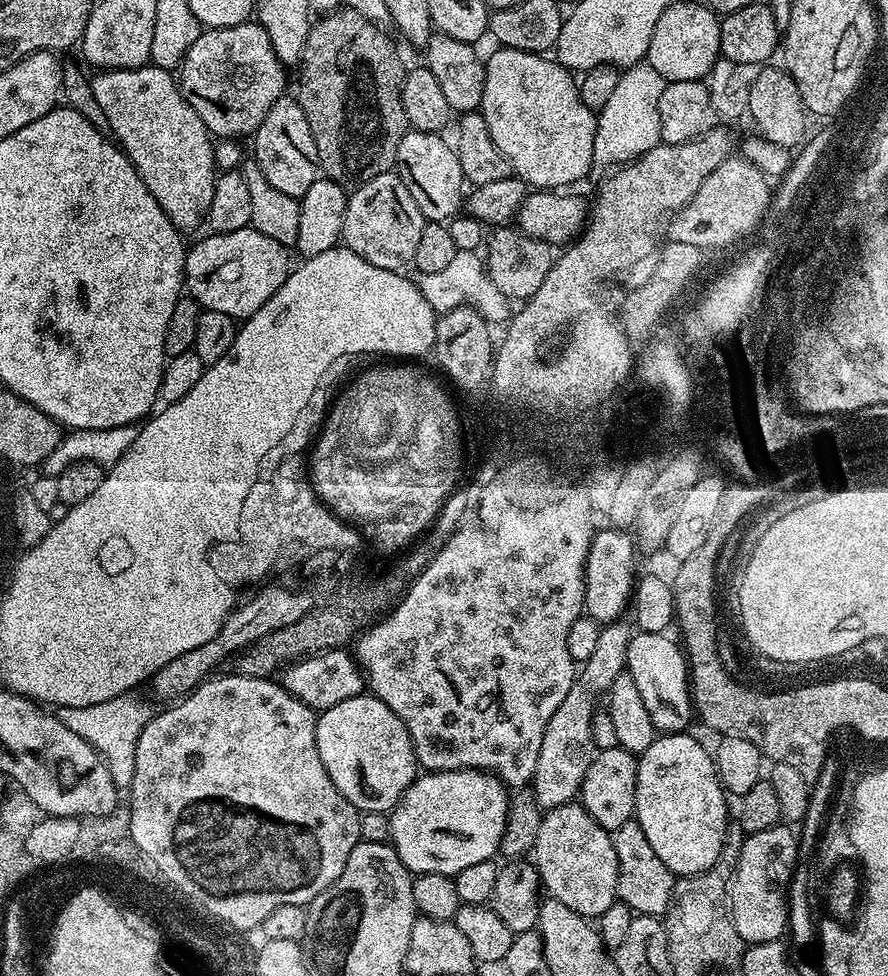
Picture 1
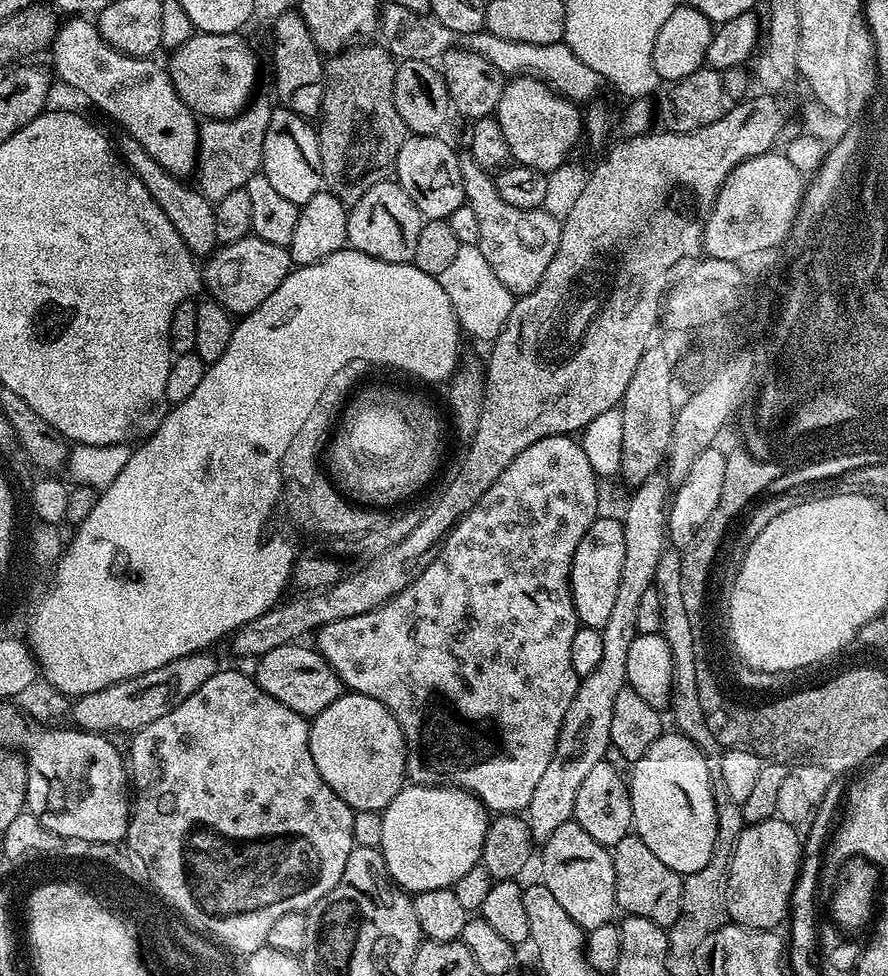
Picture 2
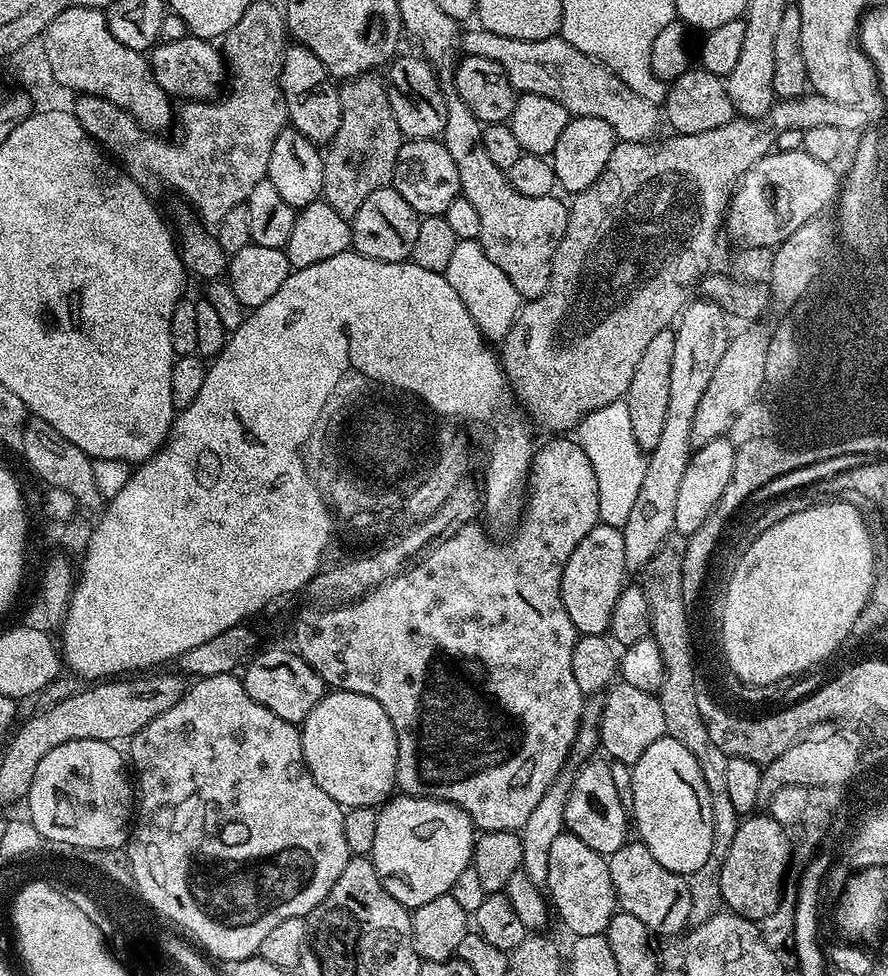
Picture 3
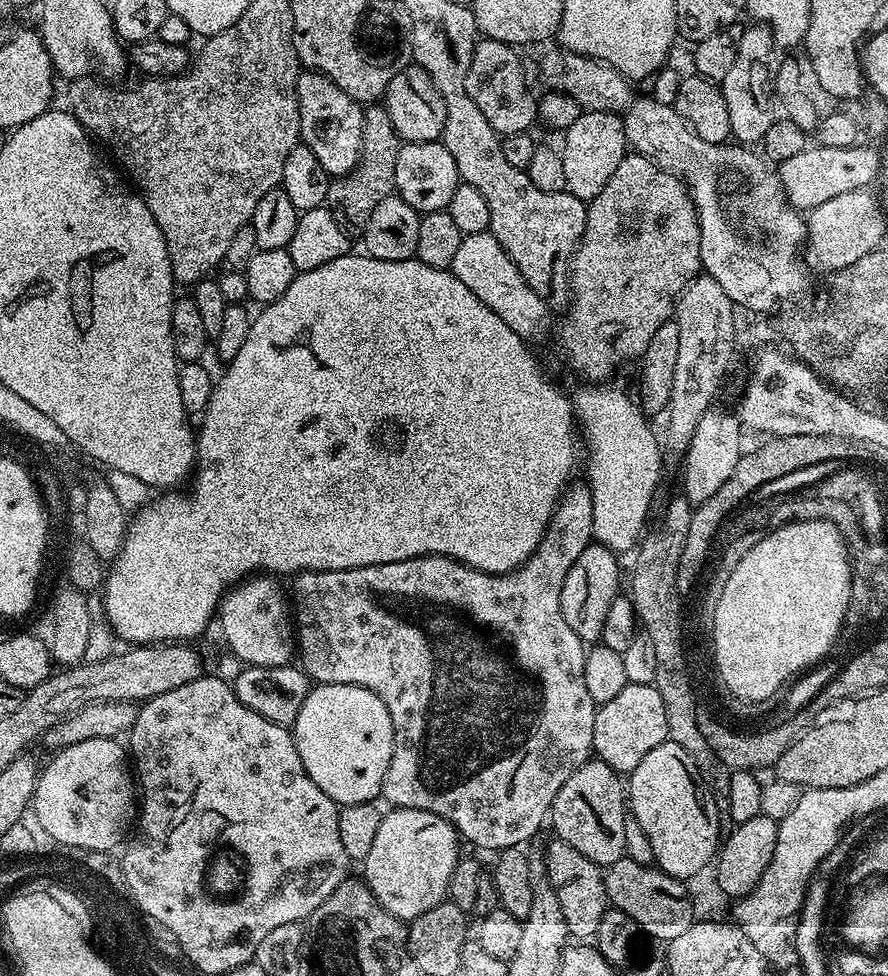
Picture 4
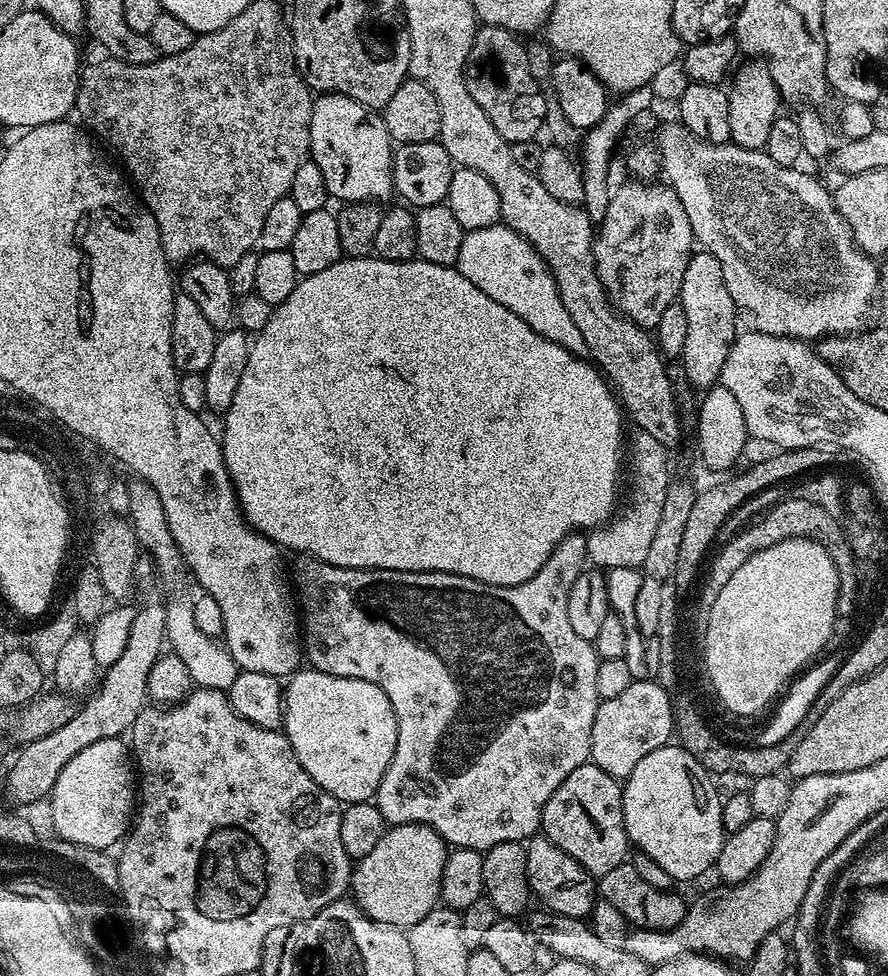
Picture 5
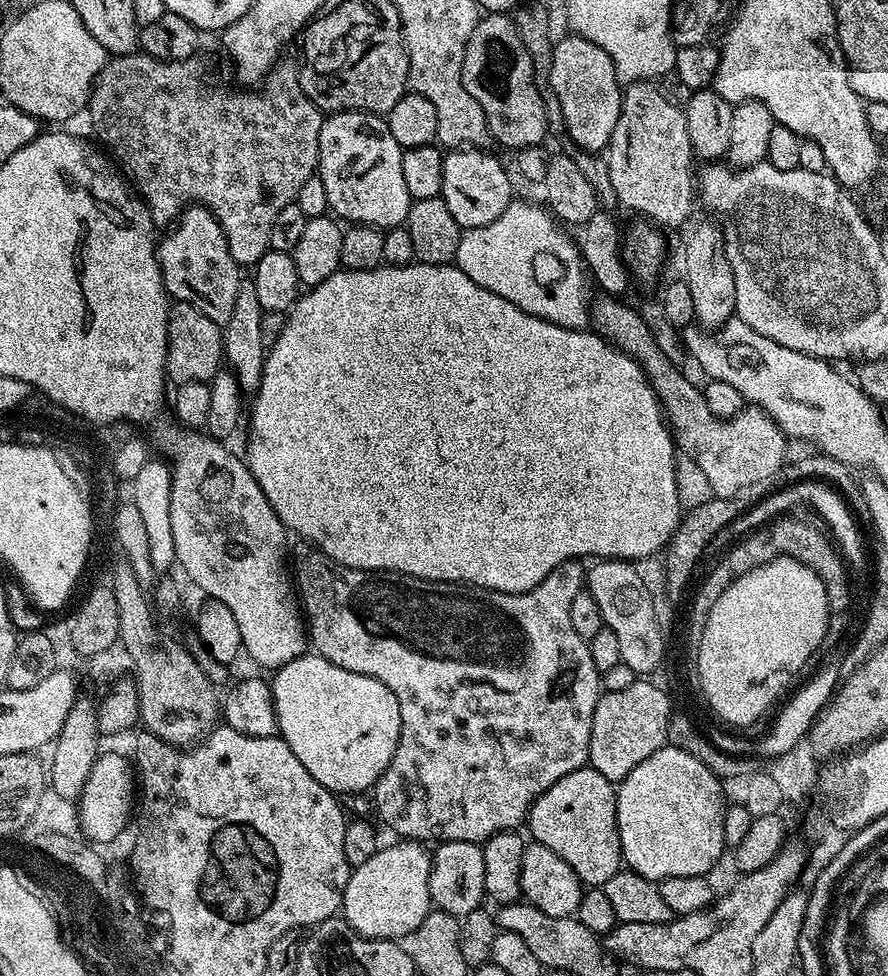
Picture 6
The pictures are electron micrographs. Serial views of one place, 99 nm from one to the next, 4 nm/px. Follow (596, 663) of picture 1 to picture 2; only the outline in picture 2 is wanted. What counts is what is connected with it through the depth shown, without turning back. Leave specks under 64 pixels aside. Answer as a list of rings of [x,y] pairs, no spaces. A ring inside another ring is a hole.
[[[657,474],[646,478],[642,483],[635,485],[632,497],[628,500],[628,509],[622,515],[624,533],[626,534],[626,555],[622,561],[622,578],[618,578],[618,594],[614,598],[610,618],[606,626],[600,629],[602,634],[602,662],[594,666],[594,670],[588,676],[583,677],[576,685],[574,702],[570,702],[570,710],[566,710],[566,718],[562,722],[560,737],[556,743],[554,754],[550,758],[550,766],[542,773],[542,779],[538,781],[538,787],[534,789],[534,798],[530,798],[526,809],[526,819],[530,826],[530,834],[533,841],[543,842],[558,830],[574,814],[574,801],[578,799],[578,789],[582,787],[582,781],[586,774],[590,774],[593,766],[598,766],[605,758],[607,748],[612,743],[610,738],[610,717],[614,714],[614,698],[618,698],[618,690],[626,687],[626,653],[630,651],[630,642],[638,635],[636,630],[636,615],[638,614],[638,602],[642,594],[646,594],[648,588],[656,583],[656,571],[662,554],[666,551],[668,538],[668,506],[670,503],[670,483],[667,475]]]

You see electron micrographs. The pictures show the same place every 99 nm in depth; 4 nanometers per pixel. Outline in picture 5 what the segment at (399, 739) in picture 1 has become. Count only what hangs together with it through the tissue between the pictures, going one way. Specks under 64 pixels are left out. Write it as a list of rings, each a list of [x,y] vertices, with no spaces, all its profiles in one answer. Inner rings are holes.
[[[311,666],[292,673],[287,681],[282,731],[302,770],[345,805],[375,797],[398,742],[396,715],[378,686],[365,680],[338,678]]]

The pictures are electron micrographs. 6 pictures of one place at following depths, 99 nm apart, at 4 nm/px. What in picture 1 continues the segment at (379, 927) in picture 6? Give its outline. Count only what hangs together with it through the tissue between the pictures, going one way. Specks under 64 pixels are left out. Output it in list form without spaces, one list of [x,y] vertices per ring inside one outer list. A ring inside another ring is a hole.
[[[463,768],[453,772],[424,772],[417,775],[404,796],[390,813],[392,834],[390,843],[409,873],[446,874],[455,878],[466,866],[493,859],[500,851],[502,834],[506,830],[509,789],[488,770]]]

